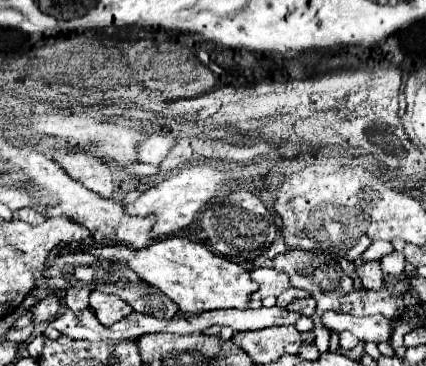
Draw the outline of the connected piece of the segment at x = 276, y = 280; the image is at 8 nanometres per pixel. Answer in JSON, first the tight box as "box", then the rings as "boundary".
{"box":[251,267,289,299],"boundary":[[[255,267],[251,269],[251,279],[259,285],[259,291],[253,293],[253,299],[265,299],[265,297],[277,297],[285,289],[289,289],[289,277],[283,271],[267,269],[267,267]]]}

